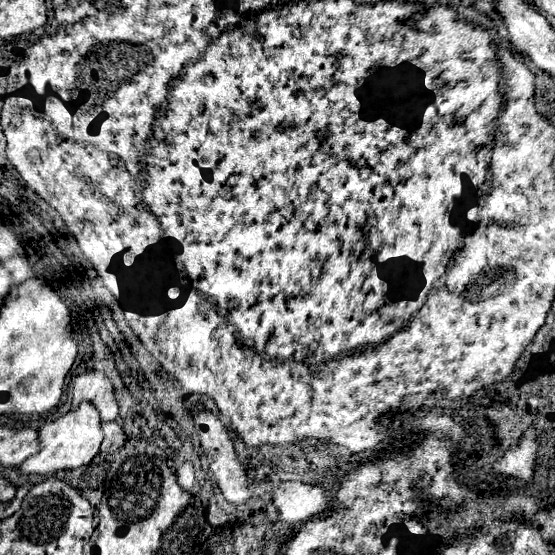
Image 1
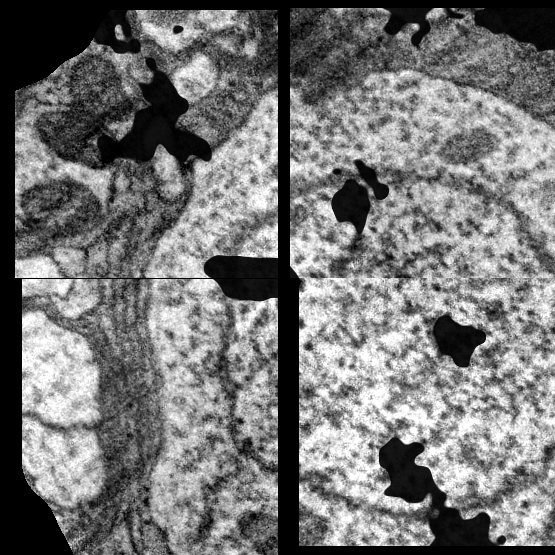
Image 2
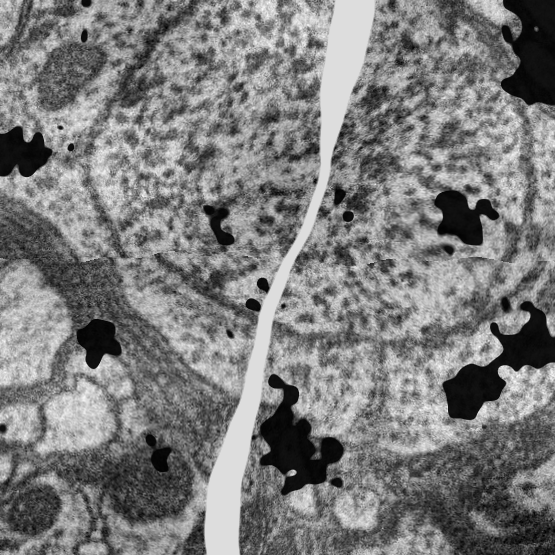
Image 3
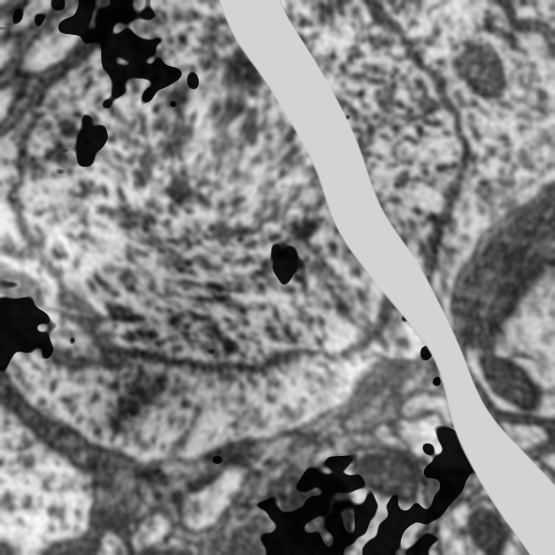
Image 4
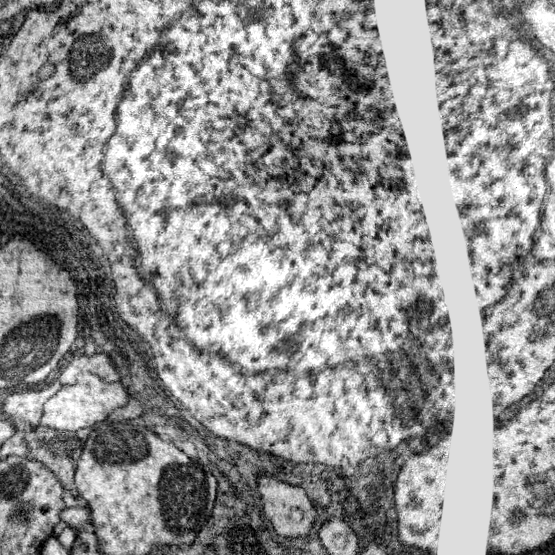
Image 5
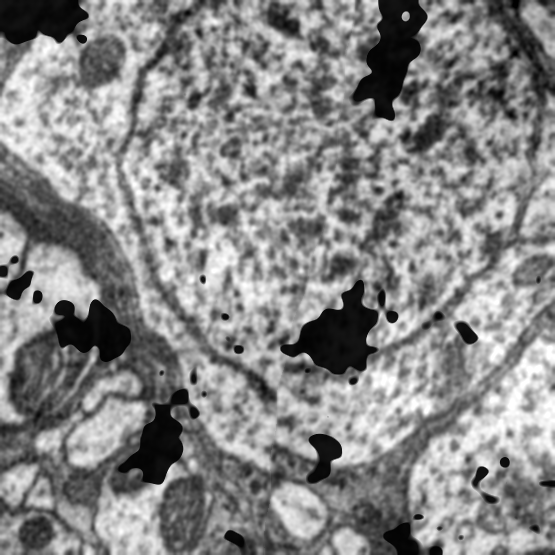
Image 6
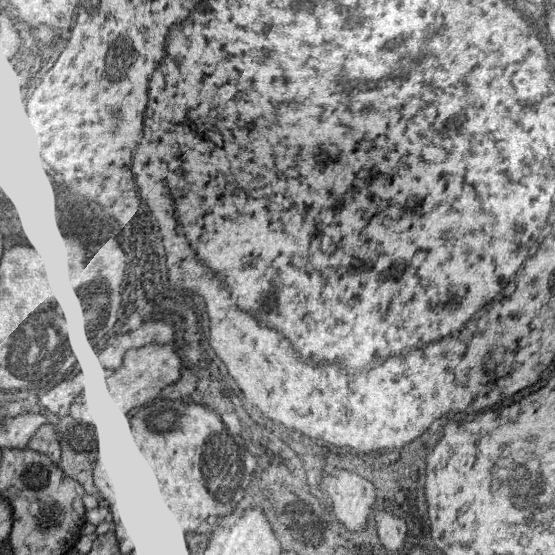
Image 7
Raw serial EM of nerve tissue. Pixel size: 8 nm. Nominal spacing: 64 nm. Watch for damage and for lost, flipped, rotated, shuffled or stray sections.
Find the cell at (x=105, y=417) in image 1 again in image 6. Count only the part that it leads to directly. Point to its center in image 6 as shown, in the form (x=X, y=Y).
(x=127, y=384)

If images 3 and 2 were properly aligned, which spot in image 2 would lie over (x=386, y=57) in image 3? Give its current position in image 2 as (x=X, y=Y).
(x=508, y=390)

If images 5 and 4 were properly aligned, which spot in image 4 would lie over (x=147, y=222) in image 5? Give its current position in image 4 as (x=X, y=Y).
(x=420, y=218)

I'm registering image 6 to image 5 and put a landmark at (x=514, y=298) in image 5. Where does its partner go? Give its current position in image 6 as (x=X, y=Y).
(x=493, y=267)

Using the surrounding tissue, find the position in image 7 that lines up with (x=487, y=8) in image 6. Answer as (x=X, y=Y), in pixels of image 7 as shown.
(x=502, y=4)

